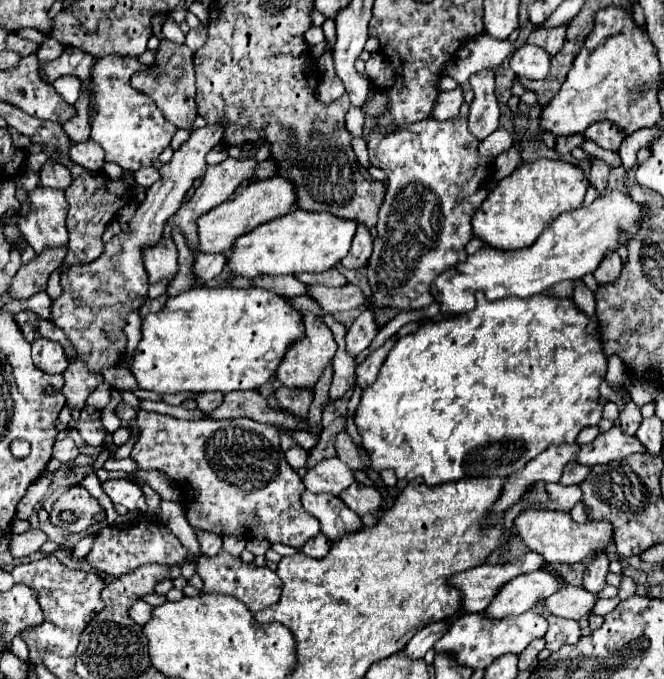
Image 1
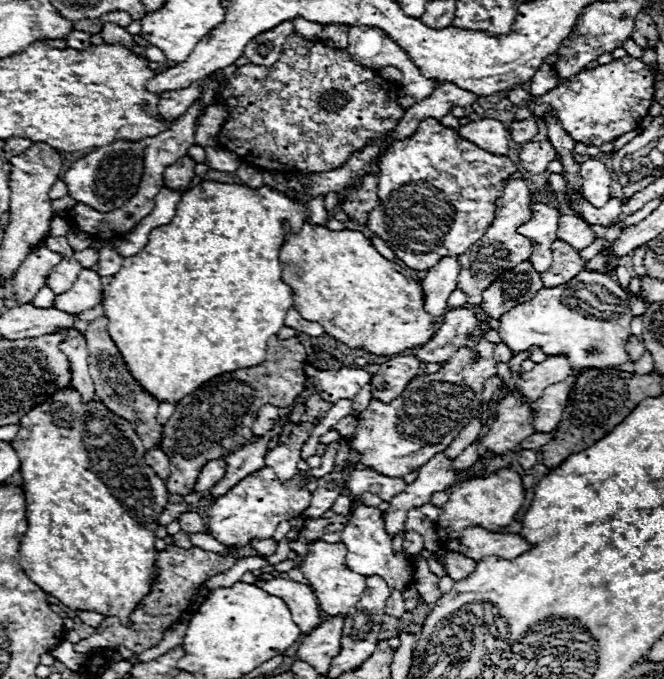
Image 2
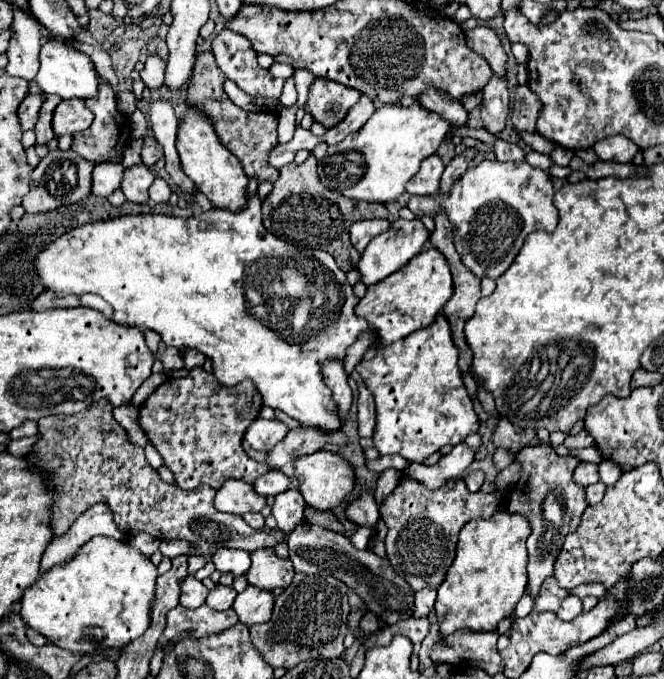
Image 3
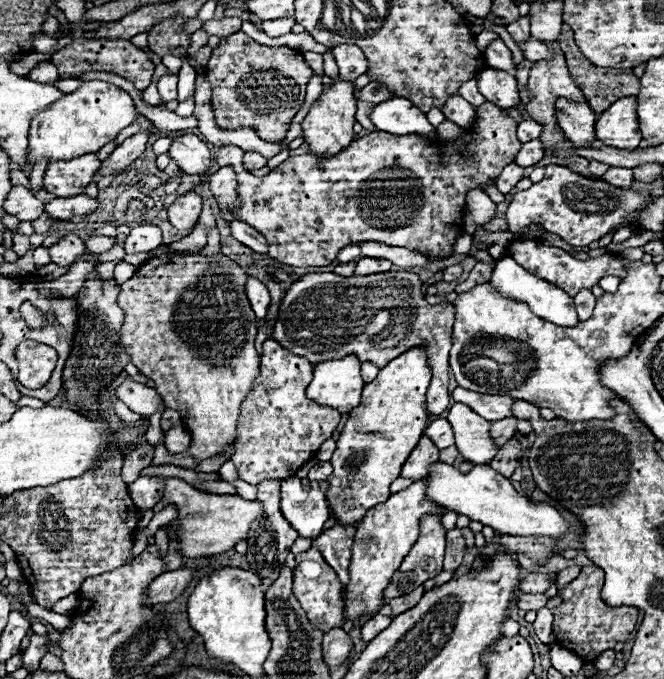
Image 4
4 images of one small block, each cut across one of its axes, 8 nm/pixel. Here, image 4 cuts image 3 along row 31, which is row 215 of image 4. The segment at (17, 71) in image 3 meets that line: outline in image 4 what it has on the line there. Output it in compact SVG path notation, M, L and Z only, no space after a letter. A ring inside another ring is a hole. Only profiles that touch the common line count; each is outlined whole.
M14 186L4 202L4 210L22 222L32 222L44 212L44 204L24 186Z

